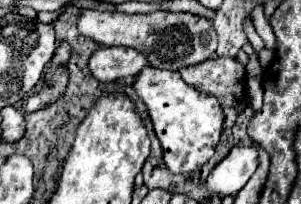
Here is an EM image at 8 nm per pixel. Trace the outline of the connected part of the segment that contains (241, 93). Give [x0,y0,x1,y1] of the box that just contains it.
[180,58,248,130]

